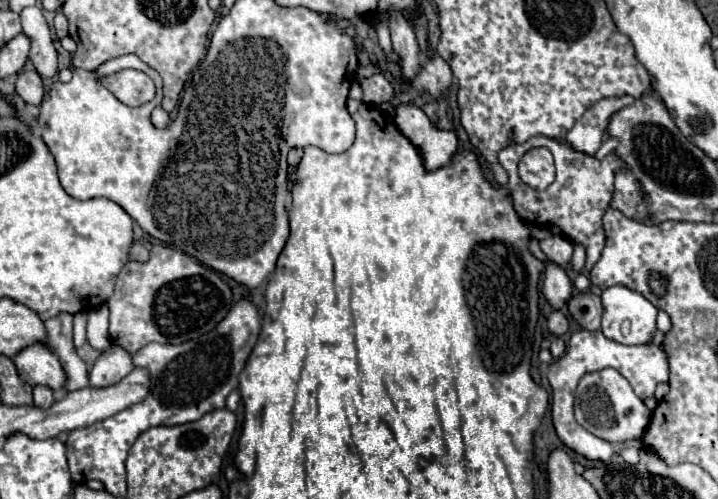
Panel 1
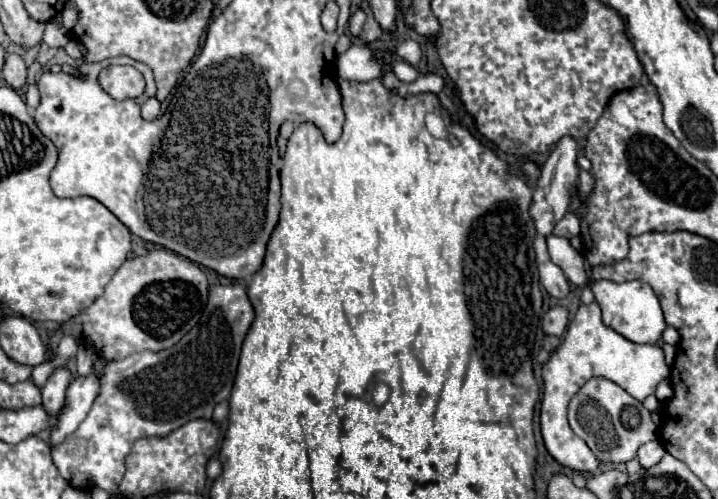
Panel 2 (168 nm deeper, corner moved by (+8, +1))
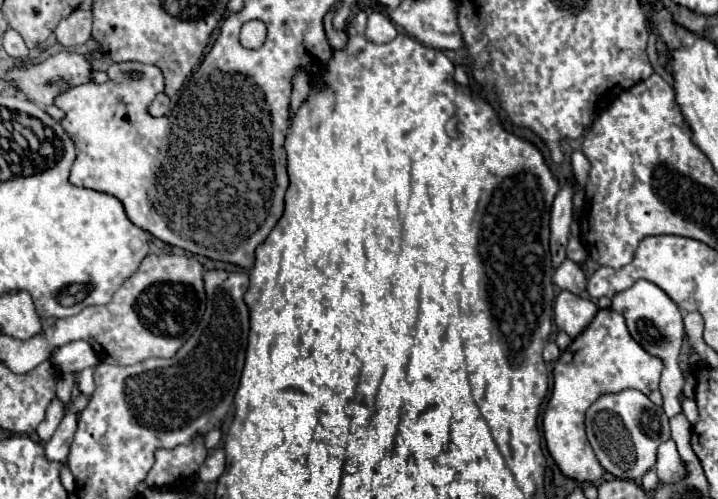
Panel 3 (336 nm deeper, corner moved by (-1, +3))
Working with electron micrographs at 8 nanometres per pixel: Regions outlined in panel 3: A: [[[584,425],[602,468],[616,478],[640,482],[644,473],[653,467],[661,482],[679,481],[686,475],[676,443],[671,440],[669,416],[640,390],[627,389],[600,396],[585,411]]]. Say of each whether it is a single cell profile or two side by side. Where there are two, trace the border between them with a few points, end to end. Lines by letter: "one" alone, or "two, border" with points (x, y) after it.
A: two, border (670, 439), (668, 438), (663, 441), (656, 448), (655, 466)

